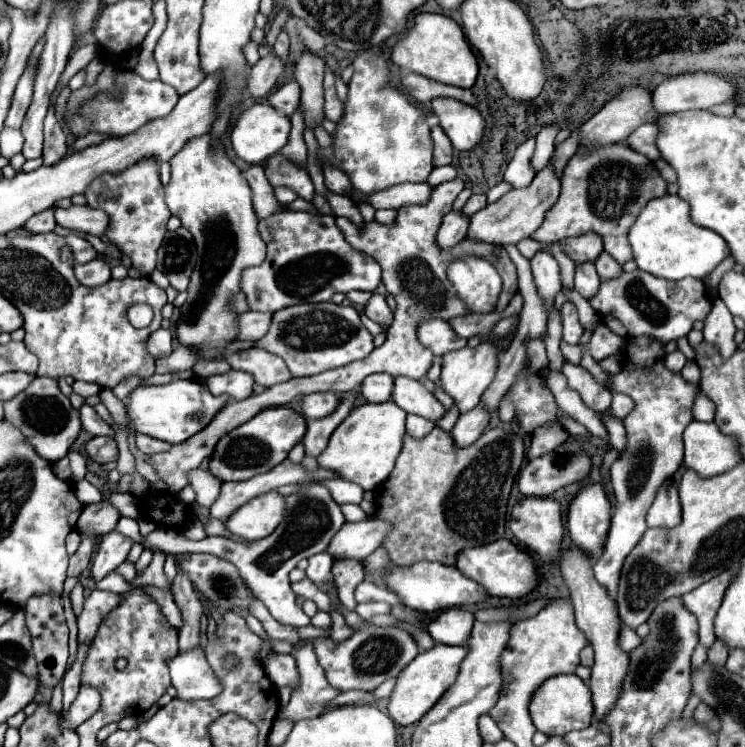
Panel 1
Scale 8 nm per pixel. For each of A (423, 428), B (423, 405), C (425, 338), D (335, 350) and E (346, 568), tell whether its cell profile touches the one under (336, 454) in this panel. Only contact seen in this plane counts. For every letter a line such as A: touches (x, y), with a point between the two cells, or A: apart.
A: touches (404, 423)
B: touches (399, 407)
C: apart
D: apart
E: apart

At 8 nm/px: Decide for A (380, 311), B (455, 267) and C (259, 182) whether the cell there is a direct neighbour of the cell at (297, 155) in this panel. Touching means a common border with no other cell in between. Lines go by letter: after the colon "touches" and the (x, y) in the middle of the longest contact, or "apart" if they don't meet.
A: apart
B: apart
C: apart

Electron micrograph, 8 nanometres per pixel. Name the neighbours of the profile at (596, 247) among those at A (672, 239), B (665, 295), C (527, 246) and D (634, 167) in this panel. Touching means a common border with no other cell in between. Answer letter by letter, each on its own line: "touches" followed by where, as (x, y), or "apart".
A: apart
B: apart
C: apart
D: touches (584, 233)

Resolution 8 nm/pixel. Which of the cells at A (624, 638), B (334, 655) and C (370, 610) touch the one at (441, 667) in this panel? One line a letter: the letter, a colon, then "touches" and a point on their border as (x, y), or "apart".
A: apart
B: touches (408, 664)
C: apart

